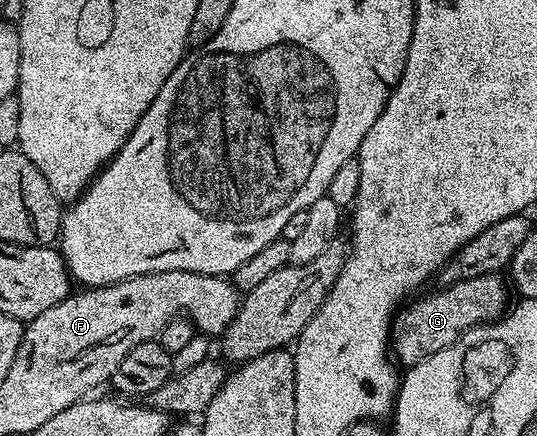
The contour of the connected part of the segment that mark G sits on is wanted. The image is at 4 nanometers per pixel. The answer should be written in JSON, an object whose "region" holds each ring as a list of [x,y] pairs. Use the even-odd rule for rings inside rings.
{"region":[[[495,273],[454,281],[443,288],[445,289],[439,293],[421,298],[414,305],[406,304],[396,314],[401,321],[394,316],[393,322],[397,325],[397,347],[391,353],[402,366],[419,365],[423,359],[435,357],[439,351],[453,348],[464,333],[476,325],[496,321],[506,312],[510,304],[508,303],[510,290],[507,288],[506,278]]]}

